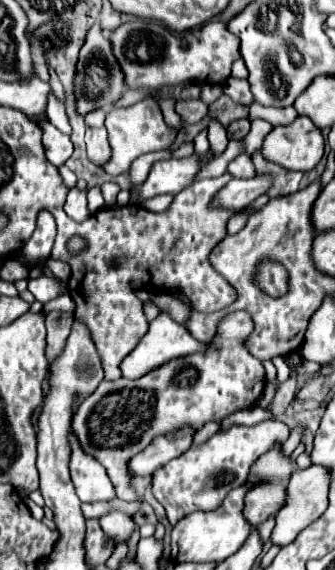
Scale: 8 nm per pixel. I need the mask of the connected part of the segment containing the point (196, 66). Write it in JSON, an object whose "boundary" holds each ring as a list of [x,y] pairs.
{"boundary":[[[134,19],[112,31],[110,41],[114,55],[126,75],[128,87],[160,89],[165,85],[176,85],[186,79],[198,79],[200,83],[224,83],[230,77],[230,67],[240,59],[238,37],[226,31],[226,23],[210,21],[196,31],[172,33],[156,21]]]}

